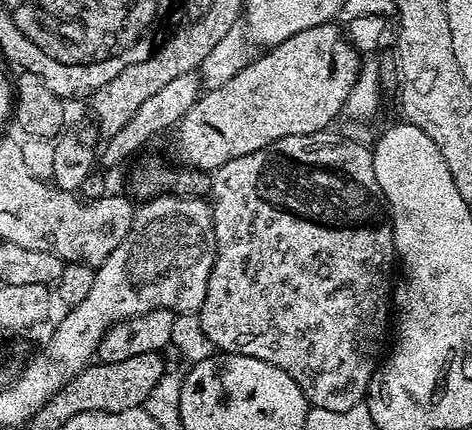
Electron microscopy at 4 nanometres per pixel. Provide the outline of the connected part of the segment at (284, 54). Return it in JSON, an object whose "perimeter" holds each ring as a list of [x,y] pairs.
{"perimeter":[[[327,23],[296,31],[296,35],[267,48],[259,57],[257,54],[239,73],[232,75],[228,83],[206,89],[173,130],[174,149],[186,164],[183,166],[194,171],[213,171],[224,167],[224,163],[232,163],[232,159],[240,159],[240,155],[252,155],[252,151],[268,147],[268,143],[276,143],[276,139],[329,130],[338,113],[340,117],[345,110],[346,100],[363,64],[363,58],[341,24]]]}

